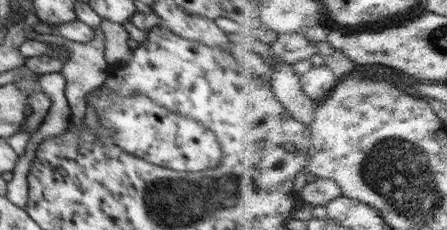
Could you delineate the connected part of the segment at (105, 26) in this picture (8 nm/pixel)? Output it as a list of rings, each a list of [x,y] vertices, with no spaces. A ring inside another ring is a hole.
[[[101,20],[99,28],[105,33],[104,56],[107,64],[115,69],[132,61],[134,50],[128,45],[130,36],[121,24],[115,24],[110,20]]]

